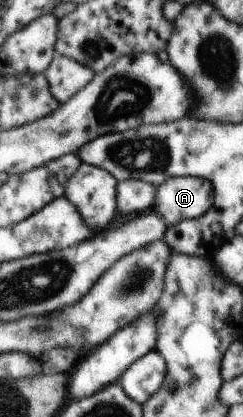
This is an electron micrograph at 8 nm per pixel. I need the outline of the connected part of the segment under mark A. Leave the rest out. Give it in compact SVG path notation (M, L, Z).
M200 176L169 177L164 183L157 185L157 193L154 204L150 209L156 212L160 218L164 218L166 226L176 226L184 220L200 218L210 209L210 204L214 202L214 190L212 183Z

